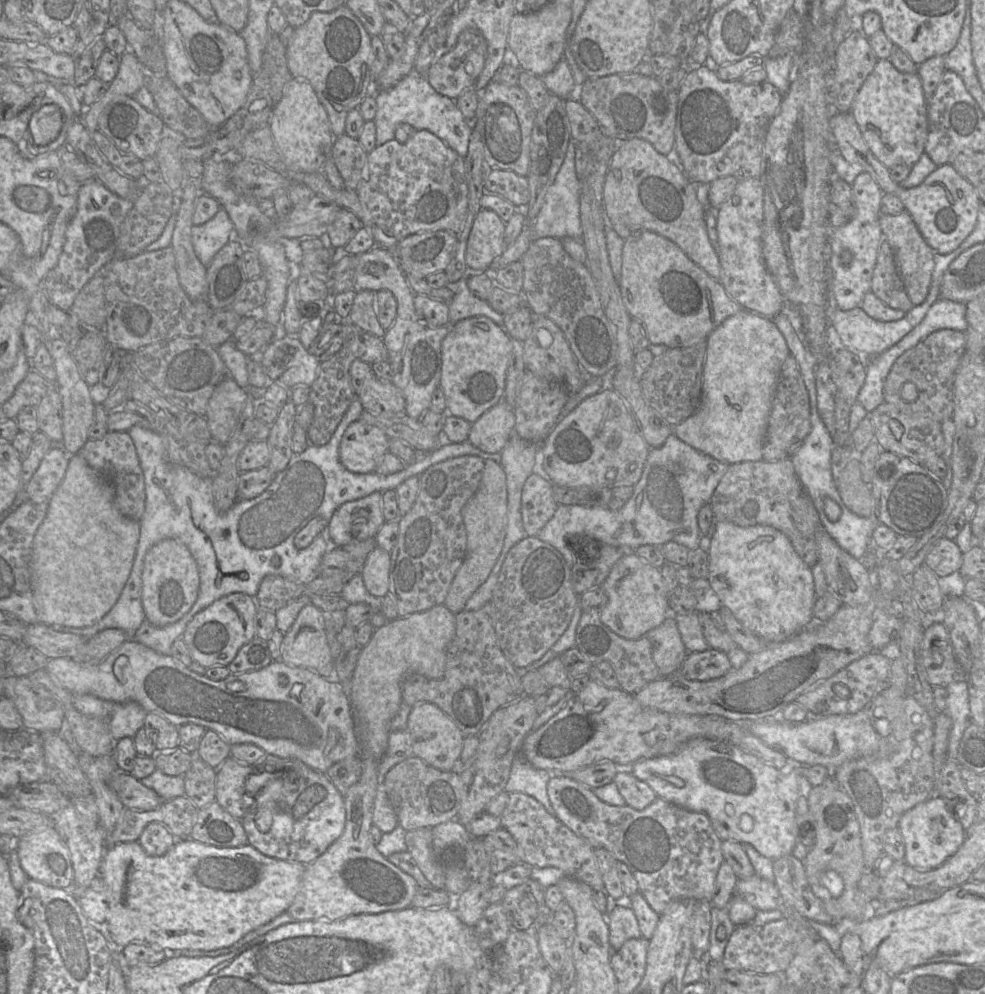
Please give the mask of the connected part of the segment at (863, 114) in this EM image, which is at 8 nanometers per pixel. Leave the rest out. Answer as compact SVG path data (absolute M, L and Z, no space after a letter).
M879 59L856 94L850 113L868 148L886 168L889 169L897 164L913 166L925 152L928 138L928 101L924 96L922 82L917 73L902 73L890 60Z

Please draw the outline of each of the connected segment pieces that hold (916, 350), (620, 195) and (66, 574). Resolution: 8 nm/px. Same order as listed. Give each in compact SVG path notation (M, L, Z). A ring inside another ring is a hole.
M943 328L936 330L919 341L915 346L903 352L893 363L883 386L884 403L892 404L904 412L927 416L940 424L953 415L953 384L956 371L960 365L966 347L966 333L955 329ZM911 382L918 391L918 397L913 402L905 402L900 396L903 384Z
M640 138L618 142L618 148L612 156L606 174L603 198L606 219L621 238L627 239L638 229L657 233L674 242L709 276L719 279L720 260L708 237L706 207L697 197L697 184L689 180L683 171L676 167L667 156L659 153L650 142Z
M78 453L71 455L65 476L48 502L47 514L32 543L31 588L38 623L87 627L100 620L116 603L131 572L140 524L123 515L114 499L112 480L91 468Z

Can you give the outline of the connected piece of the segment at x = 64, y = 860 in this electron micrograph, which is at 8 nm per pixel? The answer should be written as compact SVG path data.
M53 826L20 837L17 854L29 879L60 889L73 887L70 851Z

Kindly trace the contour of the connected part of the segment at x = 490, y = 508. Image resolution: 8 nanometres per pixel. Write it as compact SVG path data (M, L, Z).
M486 459L479 488L461 510L467 534L467 548L465 558L452 580L444 601L444 605L452 613L458 614L464 610L467 601L487 580L494 567L506 536L507 509L506 473L501 464L492 459Z

